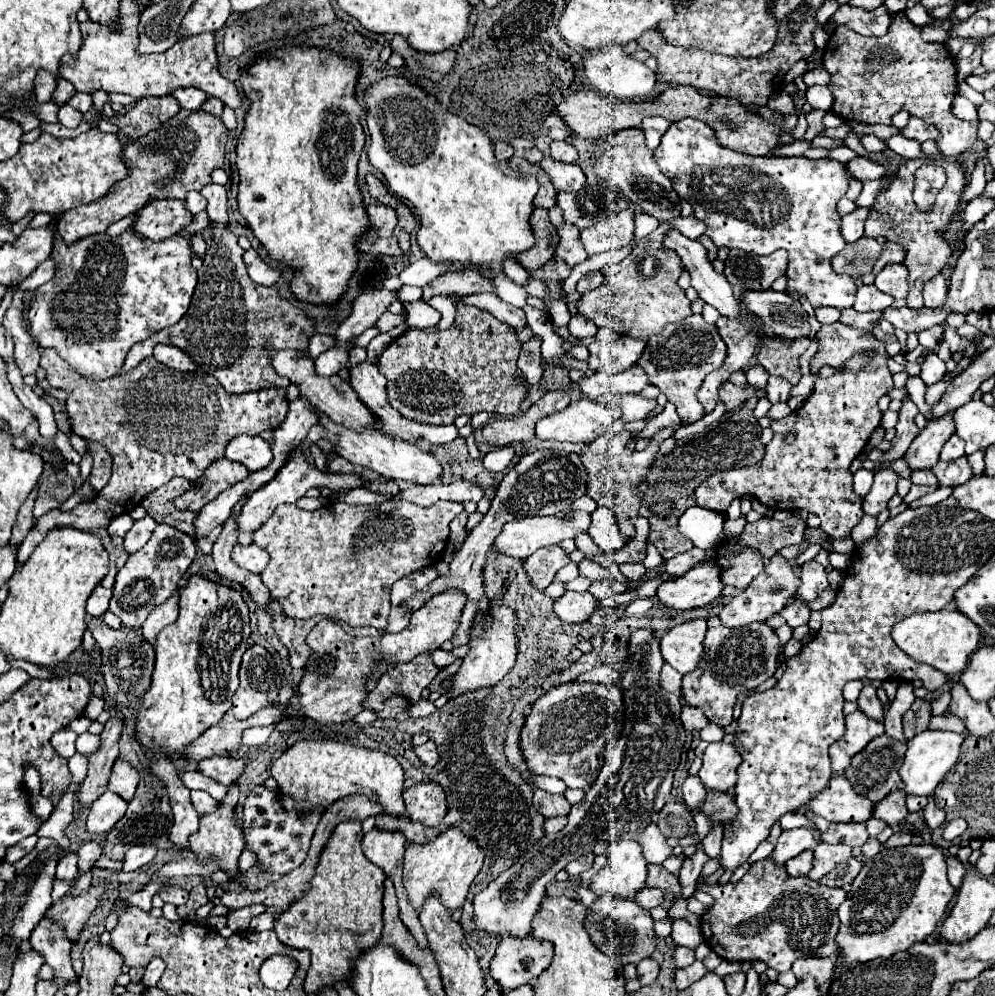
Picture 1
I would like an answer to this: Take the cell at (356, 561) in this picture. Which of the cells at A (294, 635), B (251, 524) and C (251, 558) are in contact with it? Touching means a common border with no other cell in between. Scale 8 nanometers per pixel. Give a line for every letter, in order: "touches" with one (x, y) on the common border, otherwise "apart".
A: touches (302, 618)
B: touches (263, 524)
C: touches (266, 552)

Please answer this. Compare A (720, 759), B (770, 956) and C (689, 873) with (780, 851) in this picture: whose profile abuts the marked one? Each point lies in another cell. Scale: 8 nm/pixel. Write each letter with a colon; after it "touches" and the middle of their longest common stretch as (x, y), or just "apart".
A: apart
B: touches (775, 862)
C: apart

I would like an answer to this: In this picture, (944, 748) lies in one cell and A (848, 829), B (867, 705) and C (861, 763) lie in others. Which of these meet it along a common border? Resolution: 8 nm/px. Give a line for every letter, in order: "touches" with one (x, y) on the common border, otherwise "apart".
A: apart
B: apart
C: touches (901, 764)

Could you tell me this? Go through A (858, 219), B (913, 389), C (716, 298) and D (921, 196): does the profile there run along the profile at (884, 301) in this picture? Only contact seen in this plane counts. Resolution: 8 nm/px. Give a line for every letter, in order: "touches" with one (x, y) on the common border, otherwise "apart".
A: apart
B: apart
C: apart
D: apart

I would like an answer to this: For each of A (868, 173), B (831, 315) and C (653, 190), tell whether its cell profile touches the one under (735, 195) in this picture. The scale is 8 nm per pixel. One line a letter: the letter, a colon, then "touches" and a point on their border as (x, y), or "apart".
A: touches (849, 172)
B: touches (829, 306)
C: touches (665, 175)

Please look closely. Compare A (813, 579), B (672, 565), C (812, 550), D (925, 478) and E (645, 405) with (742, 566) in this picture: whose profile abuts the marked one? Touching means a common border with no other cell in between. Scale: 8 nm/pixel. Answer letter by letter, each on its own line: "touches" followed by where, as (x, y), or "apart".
A: apart
B: apart
C: apart
D: apart
E: apart

